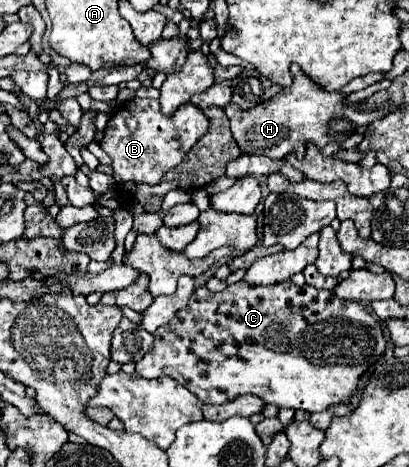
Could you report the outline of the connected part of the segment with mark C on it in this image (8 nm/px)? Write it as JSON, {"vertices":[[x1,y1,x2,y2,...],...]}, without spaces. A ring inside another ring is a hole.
{"vertices":[[290,280,280,282,280,284,272,284,272,286,248,286,246,282,236,282,232,286,228,286,222,292,210,292,208,288,200,286,192,292,190,302,186,304,186,308,182,308,164,328,158,328,154,332,154,344,152,344,152,352,148,352,148,356,144,356,142,360,136,362,136,372,144,378,158,378,158,376,174,376,180,384,184,384,190,392,194,392,204,404,224,404,228,400,234,400,236,396,244,396,244,394,254,394,260,396,266,404,274,404,278,408,292,408,292,410,306,410,306,412,322,412,324,408,338,404,338,402,348,402,348,398,352,396,358,378,366,372,366,368,370,364,374,364,378,360,378,356,382,356,386,346,384,334,382,334,382,324,358,302,344,302,338,300,336,296,332,296,330,290,316,290,308,284,304,284,302,288,292,284]]}

